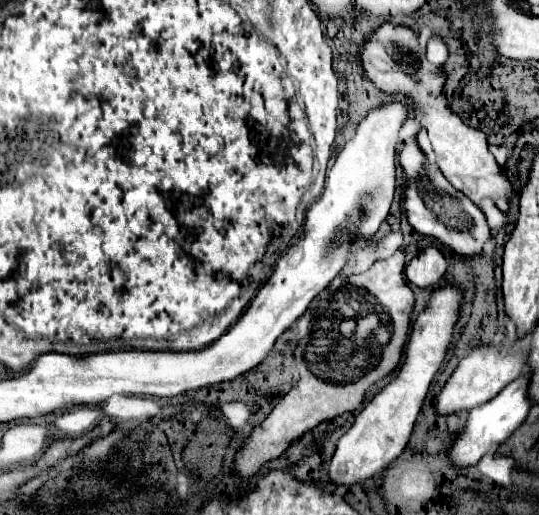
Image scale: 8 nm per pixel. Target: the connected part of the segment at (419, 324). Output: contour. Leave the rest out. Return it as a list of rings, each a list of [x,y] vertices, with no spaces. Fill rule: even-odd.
[[[443,287],[431,293],[429,307],[413,321],[413,331],[407,343],[405,363],[399,375],[383,387],[357,415],[351,429],[339,439],[335,455],[329,465],[329,479],[335,485],[357,485],[373,479],[379,471],[385,471],[405,449],[413,423],[419,415],[427,389],[445,359],[447,347],[453,339],[453,325],[457,321],[457,311],[461,305],[461,295],[457,287]]]

